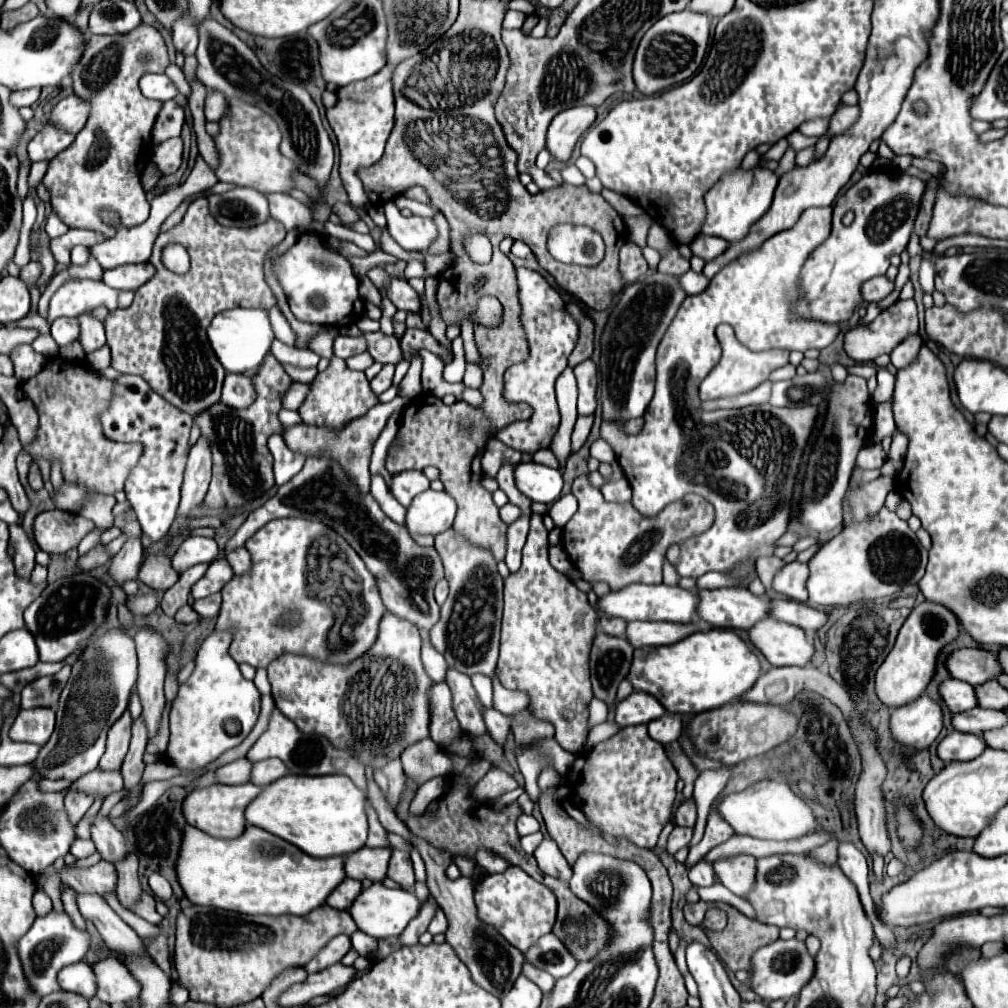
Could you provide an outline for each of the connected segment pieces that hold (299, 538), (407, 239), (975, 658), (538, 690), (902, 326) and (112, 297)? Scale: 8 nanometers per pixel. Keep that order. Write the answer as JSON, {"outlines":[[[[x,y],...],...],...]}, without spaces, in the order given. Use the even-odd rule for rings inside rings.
{"outlines":[[[[288,517],[288,519],[274,519],[274,521],[266,523],[262,529],[258,529],[258,531],[246,541],[246,549],[248,549],[250,555],[252,555],[254,567],[252,567],[250,573],[246,573],[246,575],[242,575],[242,577],[232,577],[232,581],[224,585],[224,589],[222,589],[222,611],[220,611],[220,615],[218,615],[218,619],[216,619],[216,627],[214,627],[214,631],[234,631],[234,633],[232,633],[232,643],[230,643],[230,647],[228,647],[228,653],[230,653],[230,657],[232,657],[236,663],[248,663],[248,665],[252,665],[252,667],[266,667],[270,661],[274,661],[274,659],[280,657],[282,653],[310,655],[310,657],[322,659],[322,661],[326,661],[326,663],[350,663],[352,659],[364,655],[364,653],[372,647],[372,643],[376,641],[376,635],[378,635],[378,623],[380,623],[386,607],[384,607],[384,603],[382,603],[382,599],[380,599],[380,593],[378,593],[378,587],[376,587],[376,579],[370,575],[370,571],[366,569],[366,565],[364,565],[364,561],[358,557],[358,553],[344,541],[344,537],[338,535],[338,539],[336,539],[336,531],[332,531],[328,525],[324,525],[324,523],[320,523],[320,521],[312,523],[310,519],[292,519],[292,517]],[[324,551],[332,551],[332,571],[330,571],[330,567],[328,567],[328,553],[324,553]],[[322,553],[324,553],[324,567],[320,567],[320,563],[318,563],[318,555],[322,555]],[[332,603],[334,603],[334,605],[340,605],[340,617],[338,617],[338,619],[340,619],[340,631],[336,629],[336,615],[334,615],[334,605],[332,605]],[[288,611],[300,611],[300,623],[296,623],[296,627],[280,627],[280,619],[284,619],[284,615],[288,615]]],[[[394,201],[384,205],[390,235],[406,251],[428,251],[430,243],[436,239],[436,227],[432,219],[426,217],[402,217]]],[[[958,649],[946,657],[946,669],[954,679],[966,681],[970,685],[980,685],[984,681],[996,679],[1000,665],[996,655],[984,649]]],[[[532,513],[522,567],[504,581],[502,643],[494,673],[502,687],[524,691],[530,697],[528,707],[534,719],[552,723],[556,741],[570,753],[578,753],[588,735],[588,703],[594,697],[588,657],[596,627],[598,615],[588,603],[586,593],[550,565],[548,531],[542,515]]],[[[914,299],[896,301],[892,307],[884,309],[872,323],[868,323],[868,325],[858,323],[854,329],[850,329],[844,335],[844,351],[848,353],[850,359],[854,359],[858,363],[872,361],[874,357],[878,357],[882,353],[890,353],[906,335],[916,333],[916,331],[918,331],[918,315],[916,315]]],[[[68,279],[52,295],[46,321],[52,323],[58,317],[78,317],[80,313],[96,309],[98,305],[116,309],[116,299],[118,299],[118,291],[100,281]]]]}

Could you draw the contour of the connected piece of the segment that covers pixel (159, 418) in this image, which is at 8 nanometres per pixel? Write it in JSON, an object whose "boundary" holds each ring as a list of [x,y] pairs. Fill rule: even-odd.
{"boundary":[[[120,375],[114,387],[112,407],[102,415],[102,431],[108,439],[122,443],[142,443],[144,451],[140,457],[140,507],[136,507],[136,517],[142,531],[154,539],[162,541],[176,517],[180,503],[180,487],[184,479],[190,427],[194,417],[176,409],[172,403],[162,399],[152,391],[152,387],[136,375]]]}

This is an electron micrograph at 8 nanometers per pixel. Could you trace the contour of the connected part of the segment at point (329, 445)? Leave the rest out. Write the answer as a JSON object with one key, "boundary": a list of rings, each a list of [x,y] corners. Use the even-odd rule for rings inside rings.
{"boundary":[[[397,395],[394,401],[390,403],[378,403],[374,405],[372,409],[368,409],[366,415],[358,417],[358,419],[352,419],[352,423],[344,423],[344,427],[332,431],[332,427],[316,427],[316,425],[306,425],[304,421],[302,423],[296,423],[296,425],[290,425],[290,427],[284,427],[284,441],[286,445],[296,451],[296,453],[302,453],[304,457],[310,457],[310,455],[328,455],[330,459],[336,459],[336,463],[340,463],[340,467],[344,467],[344,471],[348,471],[348,475],[352,475],[352,483],[356,483],[362,491],[370,491],[370,455],[372,455],[372,447],[374,447],[374,441],[378,439],[380,431],[384,429],[388,417],[394,413],[394,411],[403,411],[407,406],[408,401],[402,399]]]}

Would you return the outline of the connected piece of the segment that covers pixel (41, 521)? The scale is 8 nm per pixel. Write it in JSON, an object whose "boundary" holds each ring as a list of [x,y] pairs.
{"boundary":[[[44,511],[34,519],[34,541],[46,553],[66,553],[94,529],[94,523],[68,511]]]}

